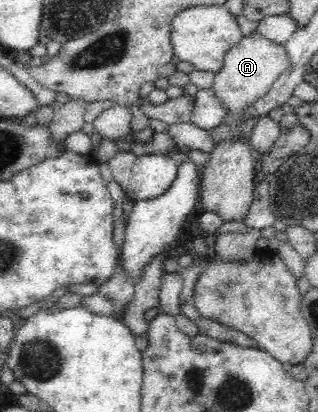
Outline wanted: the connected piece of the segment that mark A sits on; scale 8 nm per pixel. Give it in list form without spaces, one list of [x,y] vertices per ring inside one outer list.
[[[257,29],[249,35],[241,35],[224,55],[224,63],[220,71],[214,73],[210,88],[216,98],[228,108],[227,119],[224,124],[240,125],[246,118],[244,112],[257,102],[278,79],[278,76],[288,67],[288,54],[285,47],[266,39]]]

